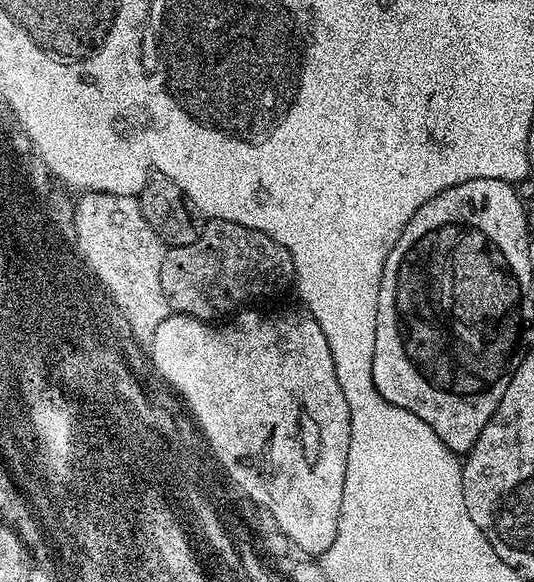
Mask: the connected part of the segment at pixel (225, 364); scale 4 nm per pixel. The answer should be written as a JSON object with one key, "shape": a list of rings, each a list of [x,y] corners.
{"shape":[[[251,307],[248,313],[239,313],[232,321],[224,325],[198,321],[195,317],[172,315],[157,327],[157,331],[149,342],[149,356],[159,361],[161,375],[171,377],[175,385],[183,388],[181,395],[191,408],[193,420],[202,430],[213,455],[223,457],[223,465],[231,468],[231,478],[241,487],[244,497],[262,511],[276,513],[279,525],[285,531],[287,540],[303,555],[322,555],[329,551],[333,539],[337,539],[337,523],[341,519],[341,495],[345,487],[345,463],[349,459],[349,439],[351,438],[351,412],[349,403],[345,403],[345,394],[341,392],[341,383],[337,383],[337,371],[333,368],[333,351],[329,351],[329,343],[325,340],[325,331],[317,327],[317,319],[313,319],[306,311],[299,313],[258,313],[258,308]]]}

